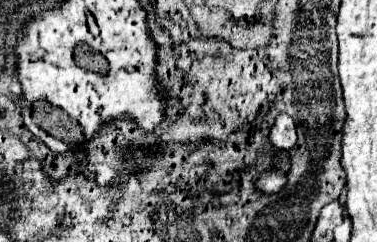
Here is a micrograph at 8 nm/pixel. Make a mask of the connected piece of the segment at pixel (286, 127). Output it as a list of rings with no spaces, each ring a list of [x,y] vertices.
[[[281,114],[279,118],[275,118],[275,124],[271,126],[271,132],[269,132],[269,142],[275,148],[285,148],[285,150],[295,146],[297,132],[295,132],[295,122],[291,116]]]

